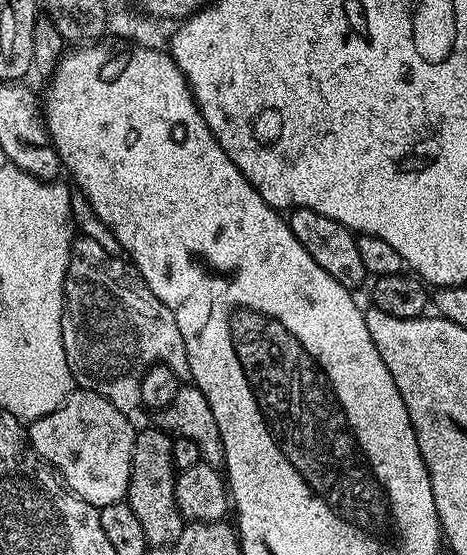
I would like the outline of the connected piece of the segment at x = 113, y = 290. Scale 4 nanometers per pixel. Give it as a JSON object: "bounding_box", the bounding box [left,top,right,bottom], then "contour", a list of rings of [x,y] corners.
{"bounding_box":[62,235,190,414],"contour":[[[79,235],[70,250],[70,265],[66,271],[66,301],[62,311],[62,341],[68,358],[68,370],[75,385],[87,392],[102,396],[116,410],[130,414],[140,404],[140,382],[144,374],[155,366],[172,369],[178,377],[190,375],[188,354],[184,350],[184,338],[180,338],[180,326],[172,318],[172,310],[148,290],[144,278],[134,269],[129,259],[113,256],[104,245],[90,236]]]}

